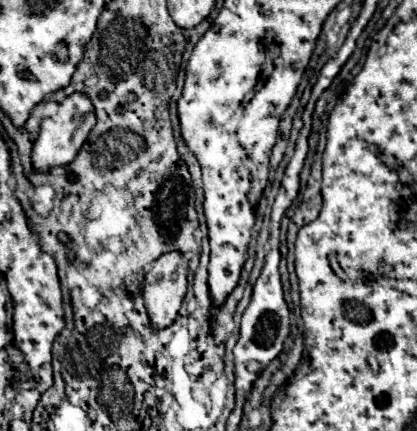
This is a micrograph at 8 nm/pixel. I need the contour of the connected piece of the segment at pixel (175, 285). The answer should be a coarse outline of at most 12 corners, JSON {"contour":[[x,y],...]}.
{"contour":[[162,254],[146,270],[142,296],[158,330],[178,316],[188,260]]}

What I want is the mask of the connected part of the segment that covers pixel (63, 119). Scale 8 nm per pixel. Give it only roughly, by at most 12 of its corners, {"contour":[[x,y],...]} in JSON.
{"contour":[[72,94],[42,120],[36,172],[70,164],[96,124],[88,96]]}

